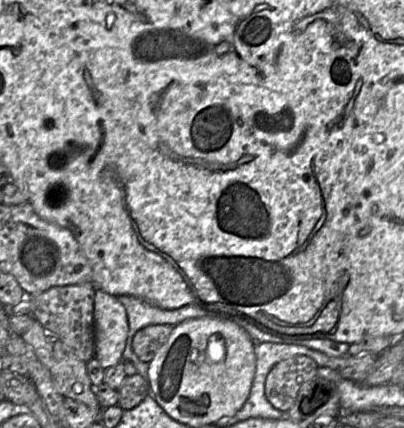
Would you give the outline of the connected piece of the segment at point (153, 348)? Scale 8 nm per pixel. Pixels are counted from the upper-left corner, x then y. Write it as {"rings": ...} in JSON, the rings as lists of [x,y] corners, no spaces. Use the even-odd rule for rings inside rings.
{"rings":[[[149,325],[138,330],[132,340],[132,349],[140,361],[148,363],[168,340],[173,325]]]}

